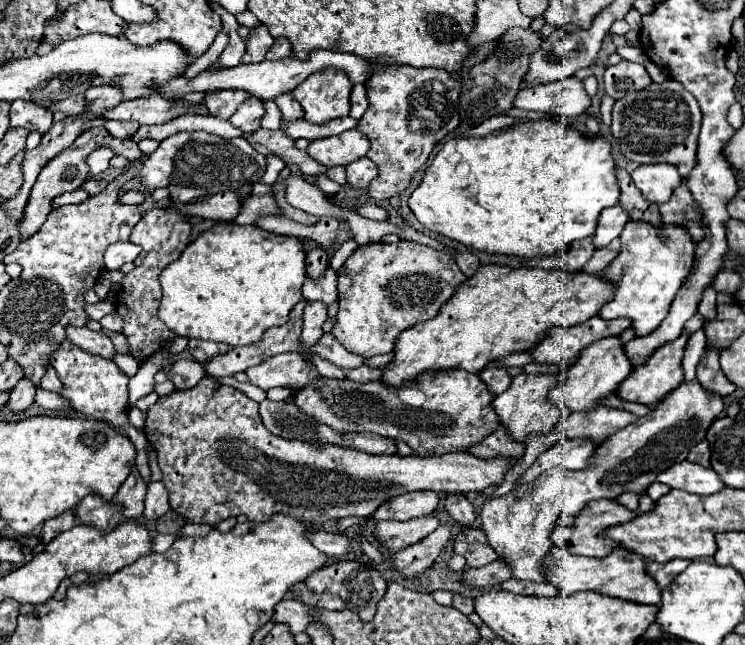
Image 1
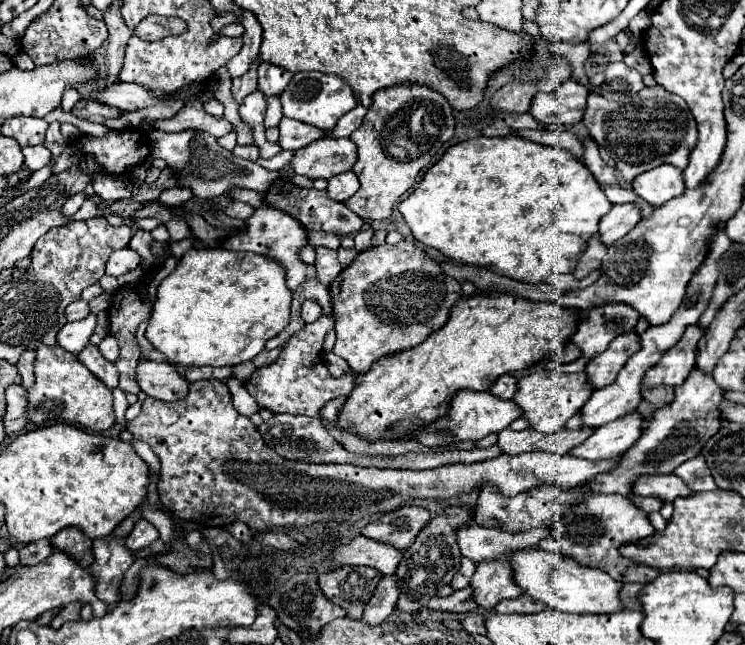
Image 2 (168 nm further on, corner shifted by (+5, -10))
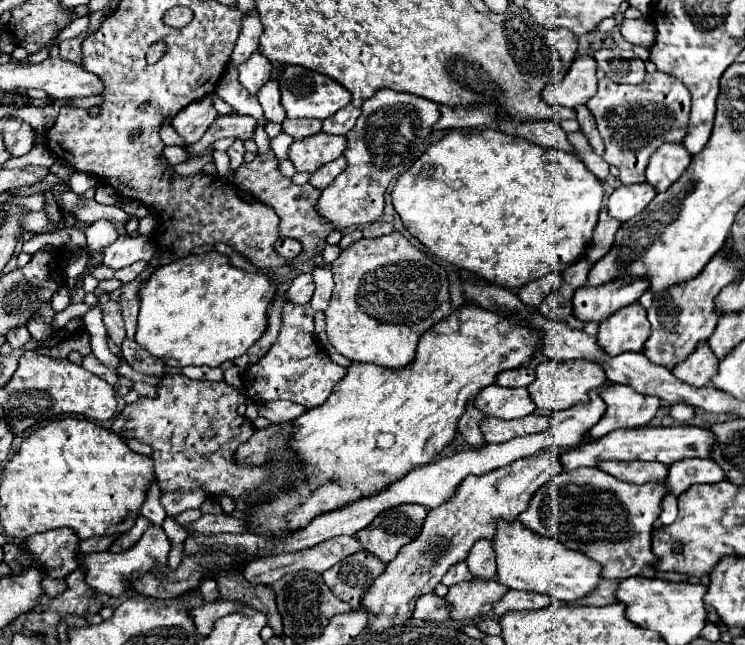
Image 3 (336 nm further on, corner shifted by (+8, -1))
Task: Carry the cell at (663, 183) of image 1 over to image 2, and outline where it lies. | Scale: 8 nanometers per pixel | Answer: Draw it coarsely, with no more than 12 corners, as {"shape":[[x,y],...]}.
{"shape":[[662,164],[632,188],[658,208],[684,192],[682,170]]}

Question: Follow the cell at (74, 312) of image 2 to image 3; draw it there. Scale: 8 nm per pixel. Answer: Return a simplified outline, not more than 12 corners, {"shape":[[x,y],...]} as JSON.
{"shape":[[59,287],[51,297],[53,311],[63,311],[69,301],[69,289]]}

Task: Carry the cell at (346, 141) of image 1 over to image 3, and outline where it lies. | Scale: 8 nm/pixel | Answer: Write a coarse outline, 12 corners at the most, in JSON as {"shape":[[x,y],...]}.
{"shape":[[321,131],[293,141],[289,159],[313,173],[341,157],[345,137]]}

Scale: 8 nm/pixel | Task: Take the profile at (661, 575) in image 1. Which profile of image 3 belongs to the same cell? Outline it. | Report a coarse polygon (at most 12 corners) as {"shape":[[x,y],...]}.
{"shape":[[599,581],[583,605],[609,605],[615,601],[619,581]]}

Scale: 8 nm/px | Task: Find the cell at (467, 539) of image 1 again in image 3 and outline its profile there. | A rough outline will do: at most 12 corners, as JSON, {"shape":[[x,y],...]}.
{"shape":[[467,563],[453,565],[443,577],[443,585],[471,581]]}

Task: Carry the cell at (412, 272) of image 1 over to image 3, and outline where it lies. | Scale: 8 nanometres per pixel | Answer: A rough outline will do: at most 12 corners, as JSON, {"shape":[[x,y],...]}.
{"shape":[[401,233],[331,263],[331,345],[403,369],[451,313],[443,267]]}

